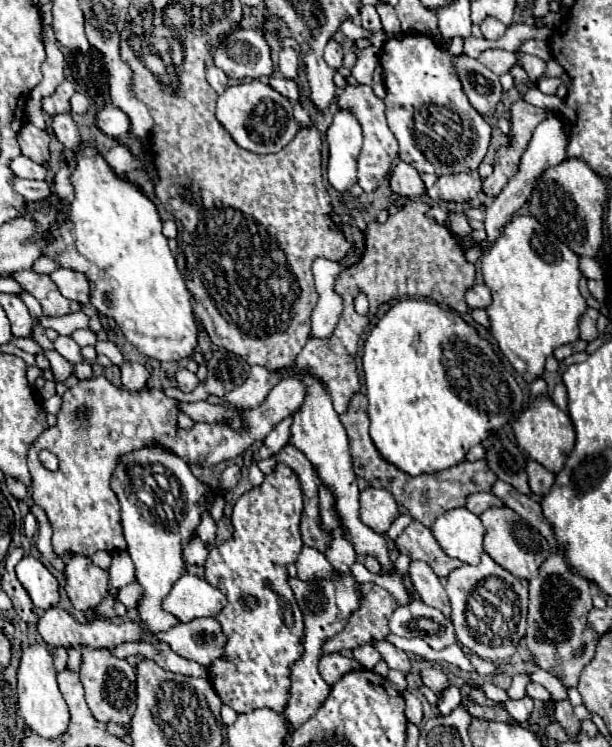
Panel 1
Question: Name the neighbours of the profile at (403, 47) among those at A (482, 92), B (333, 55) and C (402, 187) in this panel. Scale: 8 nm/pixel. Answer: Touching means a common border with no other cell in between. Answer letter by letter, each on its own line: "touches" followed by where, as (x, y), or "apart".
A: touches (465, 90)
B: apart
C: touches (411, 165)

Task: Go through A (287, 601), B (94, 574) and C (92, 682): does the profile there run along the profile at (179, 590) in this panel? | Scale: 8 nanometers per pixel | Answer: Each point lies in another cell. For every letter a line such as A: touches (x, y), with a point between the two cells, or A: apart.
A: touches (221, 593)
B: apart
C: apart

